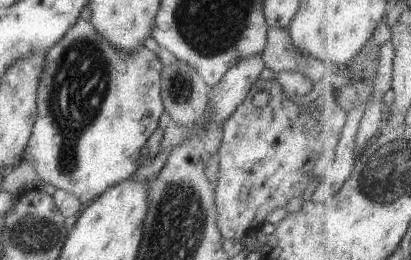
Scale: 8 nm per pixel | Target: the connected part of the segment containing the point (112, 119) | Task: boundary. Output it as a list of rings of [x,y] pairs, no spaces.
[[[79,17],[45,52],[46,63],[39,75],[36,92],[36,119],[32,124],[31,132],[24,144],[22,158],[35,169],[42,181],[52,184],[76,196],[81,202],[91,202],[101,196],[108,188],[122,180],[129,179],[140,171],[139,150],[147,142],[147,138],[158,127],[157,120],[164,112],[160,97],[160,70],[163,64],[156,54],[149,51],[144,45],[139,45],[134,51],[125,52],[109,44],[94,28],[90,21]]]

